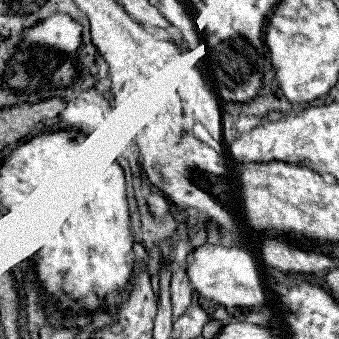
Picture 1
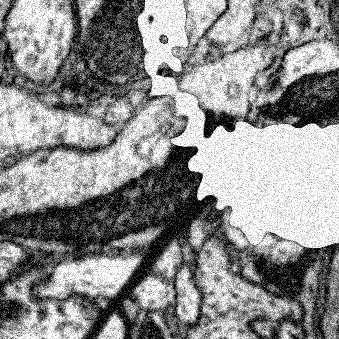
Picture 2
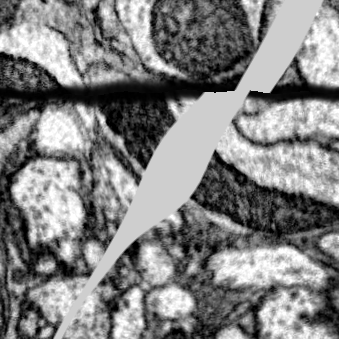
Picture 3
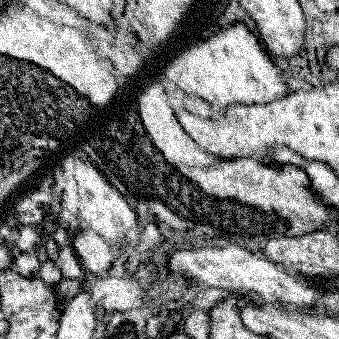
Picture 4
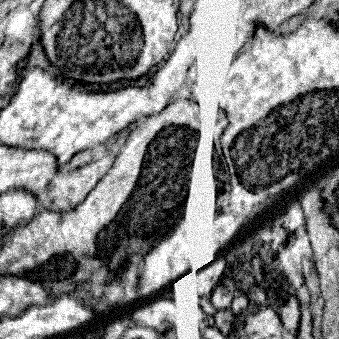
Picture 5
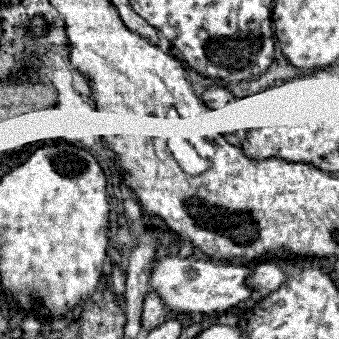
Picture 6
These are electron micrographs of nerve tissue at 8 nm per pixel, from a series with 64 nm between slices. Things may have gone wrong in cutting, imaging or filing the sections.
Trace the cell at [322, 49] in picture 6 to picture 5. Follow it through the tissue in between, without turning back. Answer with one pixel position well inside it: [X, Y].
[0, 74]

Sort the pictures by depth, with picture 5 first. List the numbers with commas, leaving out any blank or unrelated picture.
5, 4, 3, 2, 1, 6

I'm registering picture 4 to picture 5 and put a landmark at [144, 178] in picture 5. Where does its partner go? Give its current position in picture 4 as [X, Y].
[138, 128]

